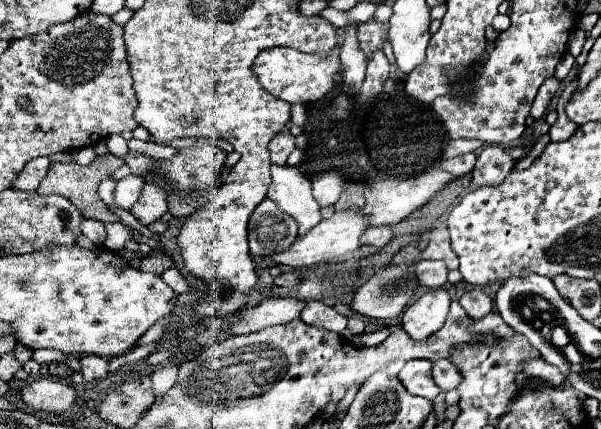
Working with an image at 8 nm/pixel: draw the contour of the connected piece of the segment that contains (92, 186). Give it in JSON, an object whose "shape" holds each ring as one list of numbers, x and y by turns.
{"shape":[[106,153,106,155,98,155,96,161,92,161,92,165,88,167,82,167,78,163,56,163,50,167,46,179,42,181,42,185,36,189,36,193,40,195,48,195,48,193,58,193,58,195,64,195,66,199,70,199,78,211,84,215,84,217,92,217,92,219,98,219,98,221,104,221,104,223,116,223,120,221,118,215,114,215,98,197,98,185,102,183,102,179,110,177,114,173,114,169,118,169,122,165,122,159,112,155,112,153]]}

